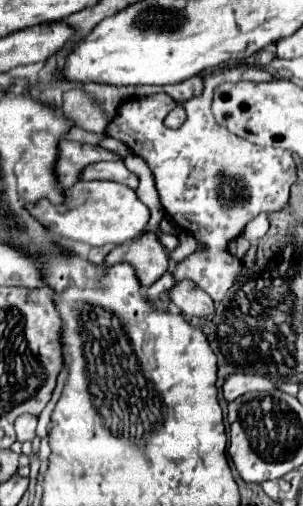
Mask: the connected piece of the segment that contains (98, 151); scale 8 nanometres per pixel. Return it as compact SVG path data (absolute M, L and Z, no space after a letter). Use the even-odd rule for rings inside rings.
M62 140L60 158L56 162L56 168L68 168L68 170L56 170L62 188L72 188L78 182L82 170L100 160L120 160L120 156L102 146ZM62 164L66 164L66 166L62 166Z

